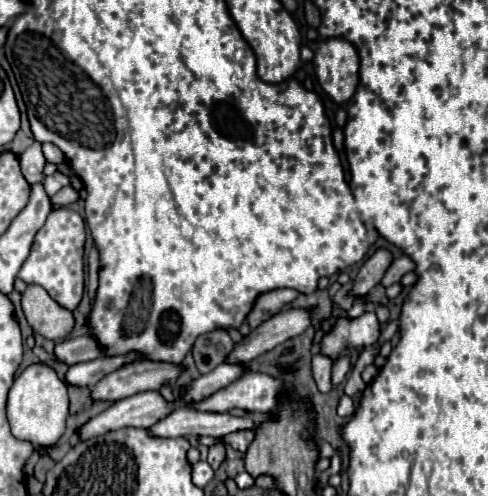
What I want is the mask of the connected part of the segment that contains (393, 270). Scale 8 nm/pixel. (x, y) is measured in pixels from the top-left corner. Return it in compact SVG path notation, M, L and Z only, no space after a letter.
M401 256L401 258L397 258L397 260L393 260L393 262L391 262L391 266L387 268L387 272L385 272L385 276L383 276L381 284L387 288L387 286L391 286L391 284L399 282L399 280L401 280L401 276L403 276L403 274L407 274L407 272L411 272L413 268L415 268L413 260L411 260L411 258L407 258L407 256Z

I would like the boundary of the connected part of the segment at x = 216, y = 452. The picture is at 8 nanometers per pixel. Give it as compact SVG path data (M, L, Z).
M223 444L213 446L211 452L209 452L209 464L211 464L211 468L217 470L223 460L225 460L225 446L223 446Z

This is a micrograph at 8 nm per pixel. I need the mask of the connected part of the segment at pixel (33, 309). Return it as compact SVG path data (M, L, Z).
M27 286L21 298L21 306L33 332L49 340L63 340L73 328L75 320L71 310L57 304L41 286Z

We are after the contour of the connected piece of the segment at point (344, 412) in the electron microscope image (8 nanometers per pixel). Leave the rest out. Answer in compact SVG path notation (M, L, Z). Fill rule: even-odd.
M343 395L337 406L337 414L340 417L349 417L354 413L353 398L347 395Z

